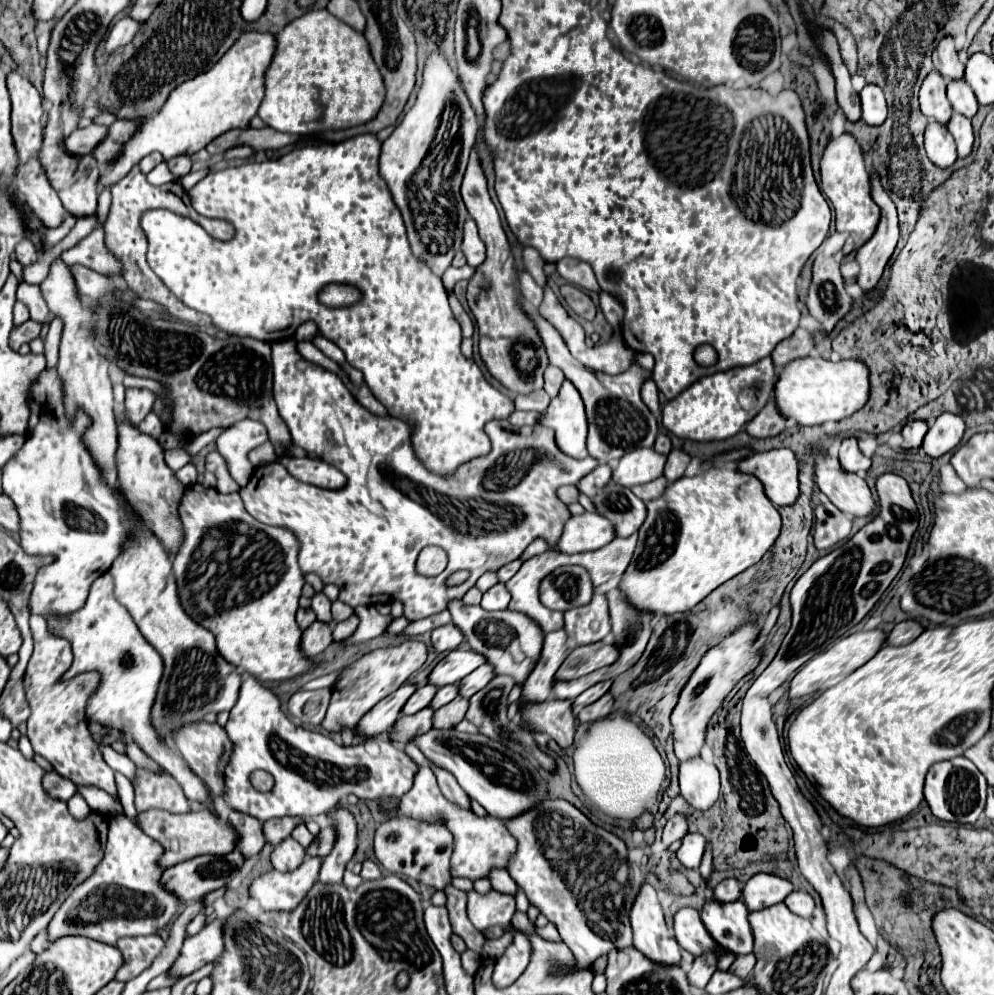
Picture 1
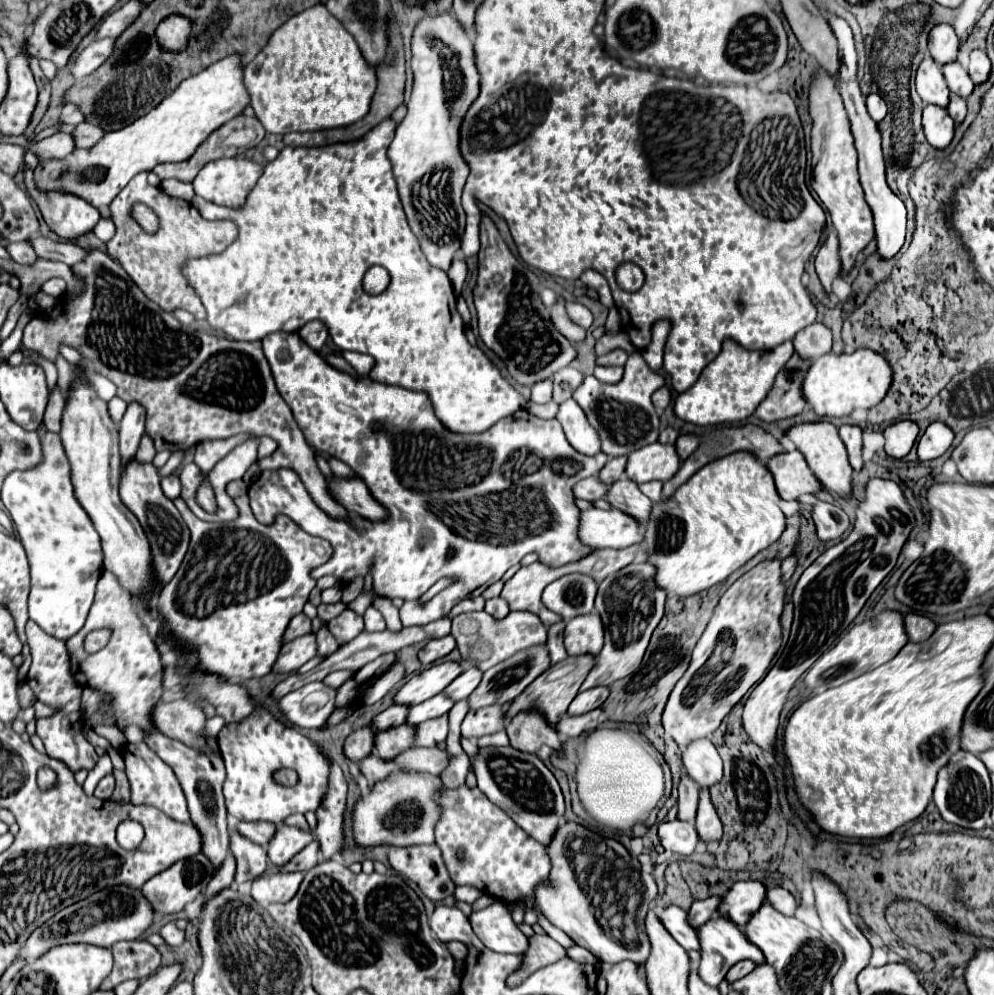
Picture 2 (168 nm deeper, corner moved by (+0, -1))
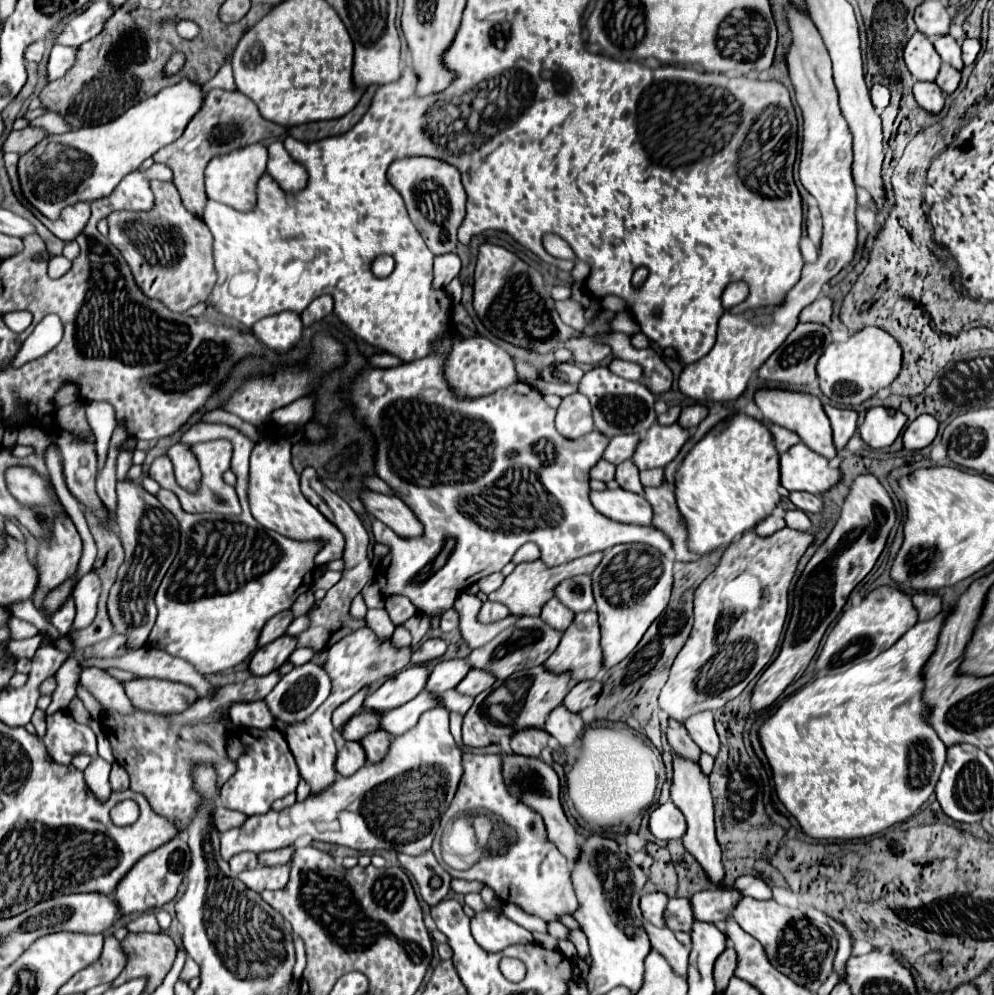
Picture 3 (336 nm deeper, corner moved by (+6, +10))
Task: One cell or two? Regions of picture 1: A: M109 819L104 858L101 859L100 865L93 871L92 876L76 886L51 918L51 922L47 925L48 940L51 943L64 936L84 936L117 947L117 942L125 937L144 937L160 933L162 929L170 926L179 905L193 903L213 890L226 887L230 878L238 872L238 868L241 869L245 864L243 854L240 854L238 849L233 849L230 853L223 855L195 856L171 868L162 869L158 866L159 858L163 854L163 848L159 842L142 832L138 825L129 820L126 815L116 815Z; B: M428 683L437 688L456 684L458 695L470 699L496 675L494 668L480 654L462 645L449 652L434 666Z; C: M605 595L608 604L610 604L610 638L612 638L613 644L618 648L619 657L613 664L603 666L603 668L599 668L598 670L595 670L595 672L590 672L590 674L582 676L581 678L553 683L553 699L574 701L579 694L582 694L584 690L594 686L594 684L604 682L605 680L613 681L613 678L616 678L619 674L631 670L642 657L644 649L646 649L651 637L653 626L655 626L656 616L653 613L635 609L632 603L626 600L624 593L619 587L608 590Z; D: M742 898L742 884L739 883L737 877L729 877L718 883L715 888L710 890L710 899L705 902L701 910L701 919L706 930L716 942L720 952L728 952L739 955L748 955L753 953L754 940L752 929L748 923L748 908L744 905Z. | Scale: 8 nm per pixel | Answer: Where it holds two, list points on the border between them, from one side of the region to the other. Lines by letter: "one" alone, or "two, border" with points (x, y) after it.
A: two, border (164, 869), (159, 882), (172, 892), (181, 903)
B: two, border (485, 663), (478, 665), (456, 684)
C: one
D: two, border (710, 898), (720, 902), (740, 899)

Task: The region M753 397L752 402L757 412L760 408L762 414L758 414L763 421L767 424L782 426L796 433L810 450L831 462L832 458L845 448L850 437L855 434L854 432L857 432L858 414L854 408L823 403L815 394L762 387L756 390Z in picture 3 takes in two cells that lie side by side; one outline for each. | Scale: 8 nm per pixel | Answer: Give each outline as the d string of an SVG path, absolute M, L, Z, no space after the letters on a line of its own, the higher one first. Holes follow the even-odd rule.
M762 387L756 390L753 396L753 404L756 407L760 418L767 424L782 426L794 432L801 438L801 441L816 452L818 455L832 462L832 458L839 453L832 440L831 426L823 410L823 402L815 394L804 392L793 392L782 388Z
M823 403L823 410L831 426L832 440L838 452L847 445L850 437L857 432L858 414L851 407L837 407Z

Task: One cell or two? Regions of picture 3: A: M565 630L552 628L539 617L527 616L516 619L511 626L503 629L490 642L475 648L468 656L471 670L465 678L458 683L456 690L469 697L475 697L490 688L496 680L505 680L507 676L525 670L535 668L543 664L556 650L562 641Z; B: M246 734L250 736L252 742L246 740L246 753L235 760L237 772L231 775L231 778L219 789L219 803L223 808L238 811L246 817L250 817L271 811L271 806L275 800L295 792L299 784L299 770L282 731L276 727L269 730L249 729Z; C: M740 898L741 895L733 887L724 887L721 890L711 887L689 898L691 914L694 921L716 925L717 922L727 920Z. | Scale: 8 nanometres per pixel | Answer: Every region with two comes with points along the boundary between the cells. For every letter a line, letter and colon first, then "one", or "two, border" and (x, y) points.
A: two, border (471, 667), (486, 669), (497, 679)
B: one
C: one

